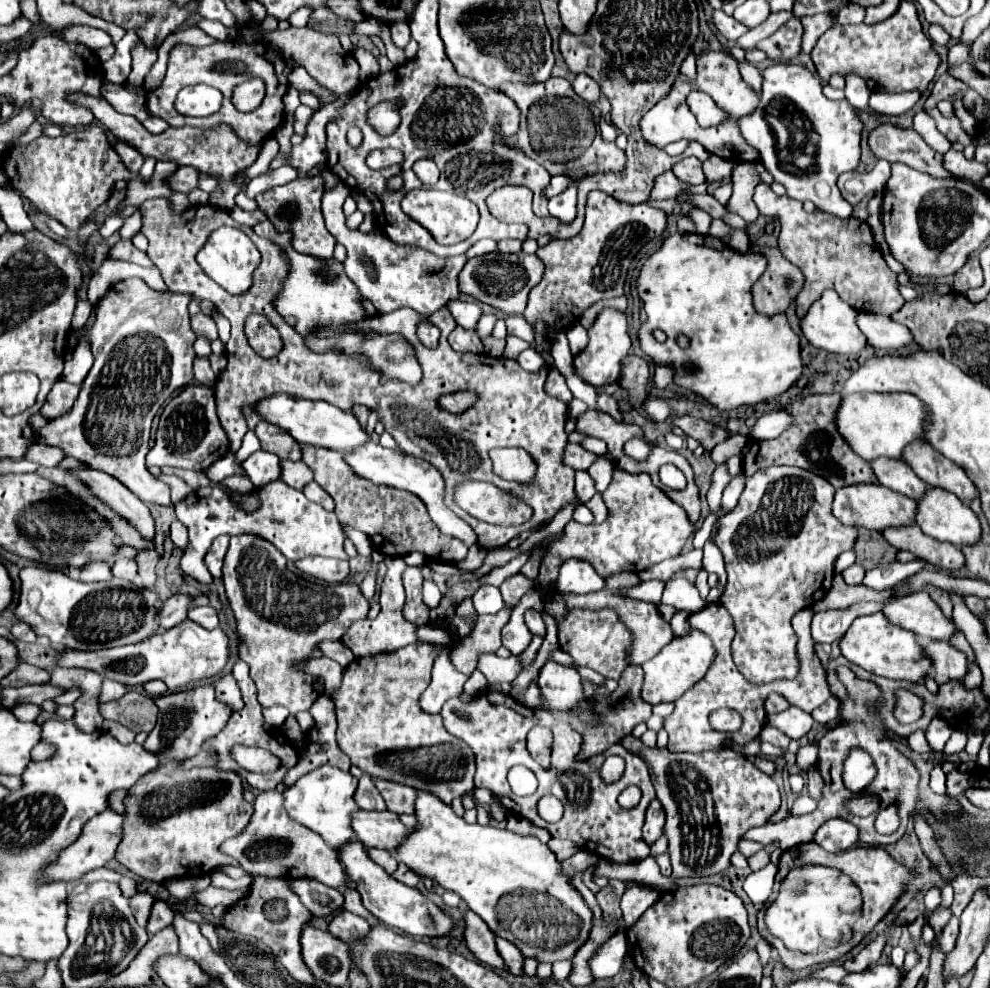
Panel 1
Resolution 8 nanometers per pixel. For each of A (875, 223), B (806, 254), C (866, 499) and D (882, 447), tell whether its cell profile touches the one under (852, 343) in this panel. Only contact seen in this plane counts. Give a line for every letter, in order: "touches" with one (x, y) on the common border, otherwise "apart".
A: apart
B: touches (837, 295)
C: apart
D: apart

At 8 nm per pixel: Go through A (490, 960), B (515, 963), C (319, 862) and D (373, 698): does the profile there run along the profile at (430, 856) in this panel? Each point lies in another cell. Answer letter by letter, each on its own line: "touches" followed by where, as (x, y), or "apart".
A: touches (481, 919)
B: touches (511, 943)
C: apart
D: touches (434, 795)

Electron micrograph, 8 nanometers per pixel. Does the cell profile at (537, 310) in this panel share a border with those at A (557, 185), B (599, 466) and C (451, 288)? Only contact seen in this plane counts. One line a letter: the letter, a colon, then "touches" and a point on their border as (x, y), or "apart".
A: apart
B: apart
C: apart

